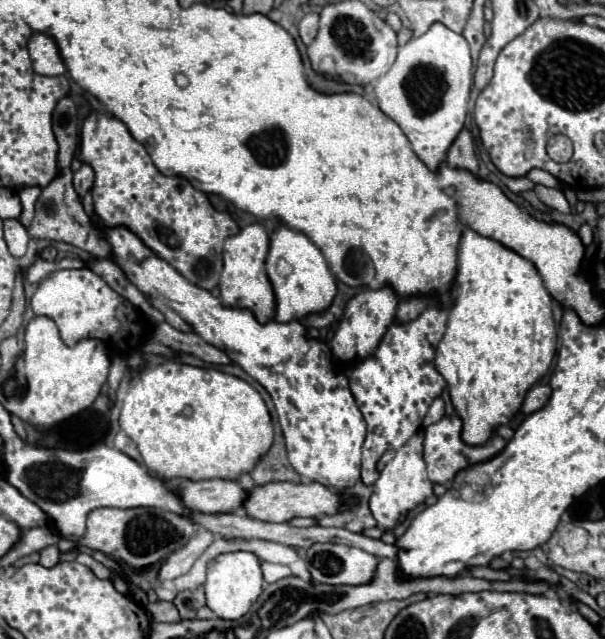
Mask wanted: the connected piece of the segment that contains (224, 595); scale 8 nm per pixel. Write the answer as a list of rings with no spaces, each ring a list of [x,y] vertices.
[[[233,551],[233,553],[221,553],[207,565],[207,581],[205,581],[205,597],[207,607],[219,617],[219,619],[241,619],[253,601],[261,595],[265,581],[261,573],[261,561],[255,553],[249,551]]]

